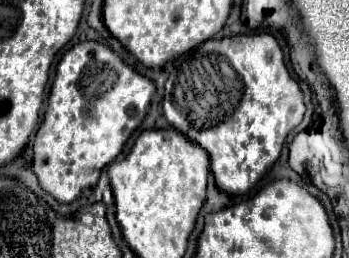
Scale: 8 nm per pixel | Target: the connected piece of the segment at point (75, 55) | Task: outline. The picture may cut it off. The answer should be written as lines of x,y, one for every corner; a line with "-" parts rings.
84,41
68,49
56,67
56,79
50,89
44,121
34,139
32,169
38,177
40,187
60,203
72,203
84,187
94,187
100,179
102,169
118,157
128,137
146,117
154,91
156,85
148,77
130,69
104,43

